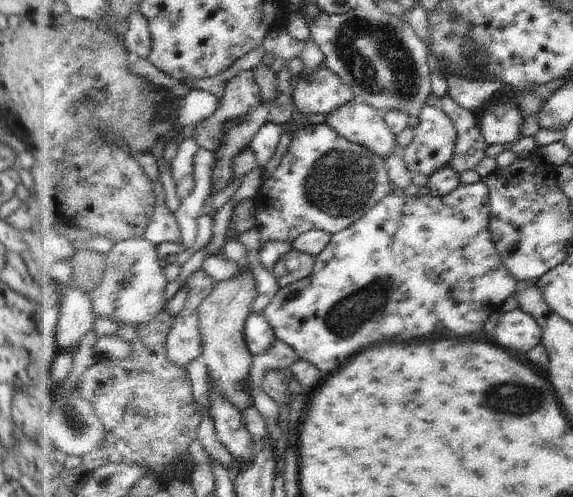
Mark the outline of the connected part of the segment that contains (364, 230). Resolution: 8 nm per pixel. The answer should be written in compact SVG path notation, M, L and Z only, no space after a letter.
M479 181L474 184L463 184L458 190L455 190L448 196L426 196L409 197L406 195L391 195L379 202L370 214L355 222L354 226L339 232L334 236L334 241L319 257L315 266L315 273L309 277L295 282L290 286L280 288L272 301L264 310L266 318L275 328L275 334L280 340L287 342L297 350L297 354L302 359L315 364L321 368L323 375L329 377L331 374L339 371L339 368L355 354L367 350L367 346L375 346L375 342L387 342L387 338L435 338L435 336L449 336L449 338L465 338L475 332L483 332L483 324L489 320L489 316L497 311L497 308L487 308L487 306L500 306L516 292L515 284L517 280L512 274L509 274L507 267L503 264L495 243L491 240L489 232L490 218L490 188L486 183Z

